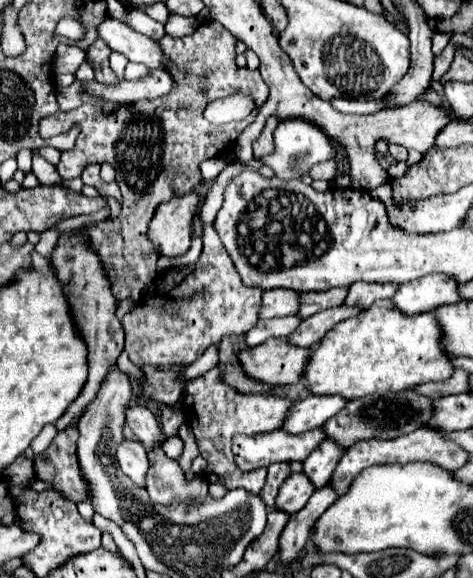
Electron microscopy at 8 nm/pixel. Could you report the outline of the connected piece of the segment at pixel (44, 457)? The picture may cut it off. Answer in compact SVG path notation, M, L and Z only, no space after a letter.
M66 429L58 433L50 447L36 457L34 473L42 481L50 481L70 501L88 501L88 483L80 477L80 465L76 461L78 429Z

